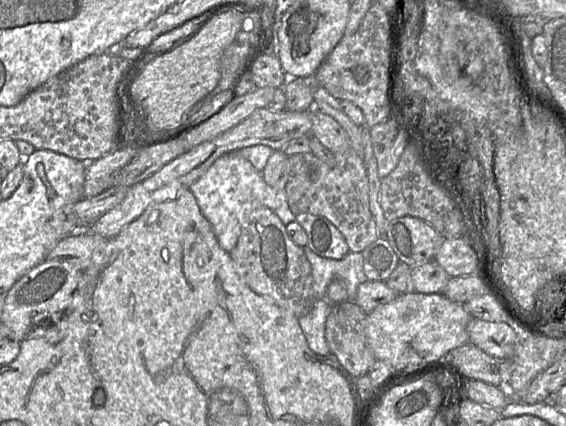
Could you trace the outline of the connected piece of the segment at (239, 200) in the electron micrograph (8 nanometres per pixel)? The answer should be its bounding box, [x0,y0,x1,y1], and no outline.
[189,145,296,252]

